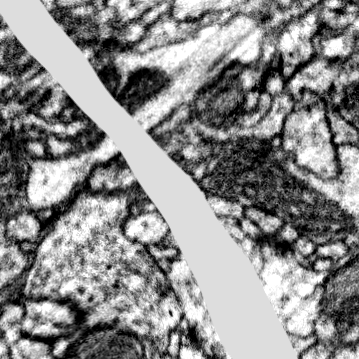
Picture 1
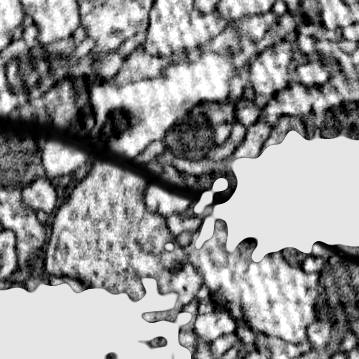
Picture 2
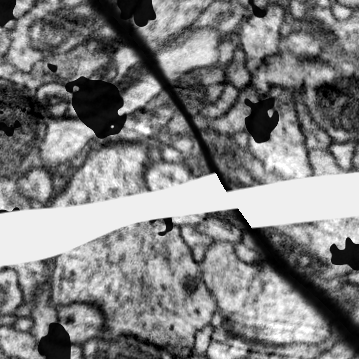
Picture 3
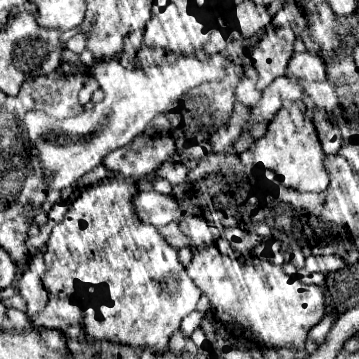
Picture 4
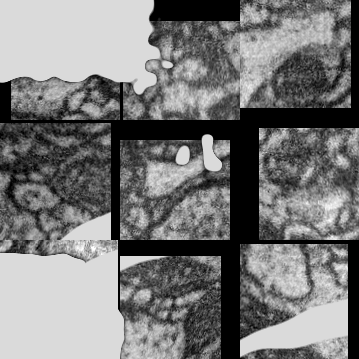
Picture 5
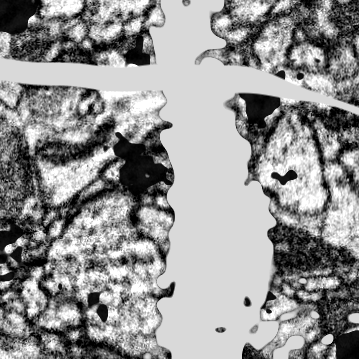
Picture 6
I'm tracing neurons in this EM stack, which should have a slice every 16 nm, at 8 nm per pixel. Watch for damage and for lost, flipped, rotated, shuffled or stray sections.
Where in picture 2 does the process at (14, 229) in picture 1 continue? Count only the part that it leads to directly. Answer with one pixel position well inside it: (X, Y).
(42, 195)

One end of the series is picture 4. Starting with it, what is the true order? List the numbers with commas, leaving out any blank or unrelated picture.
4, 6, 5, 3, 2, 1

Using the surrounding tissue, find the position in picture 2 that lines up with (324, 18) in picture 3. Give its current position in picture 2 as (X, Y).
(330, 51)

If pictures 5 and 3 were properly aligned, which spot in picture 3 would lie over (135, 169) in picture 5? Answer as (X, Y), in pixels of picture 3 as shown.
(37, 128)

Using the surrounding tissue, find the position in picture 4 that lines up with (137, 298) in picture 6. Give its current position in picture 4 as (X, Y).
(138, 284)

